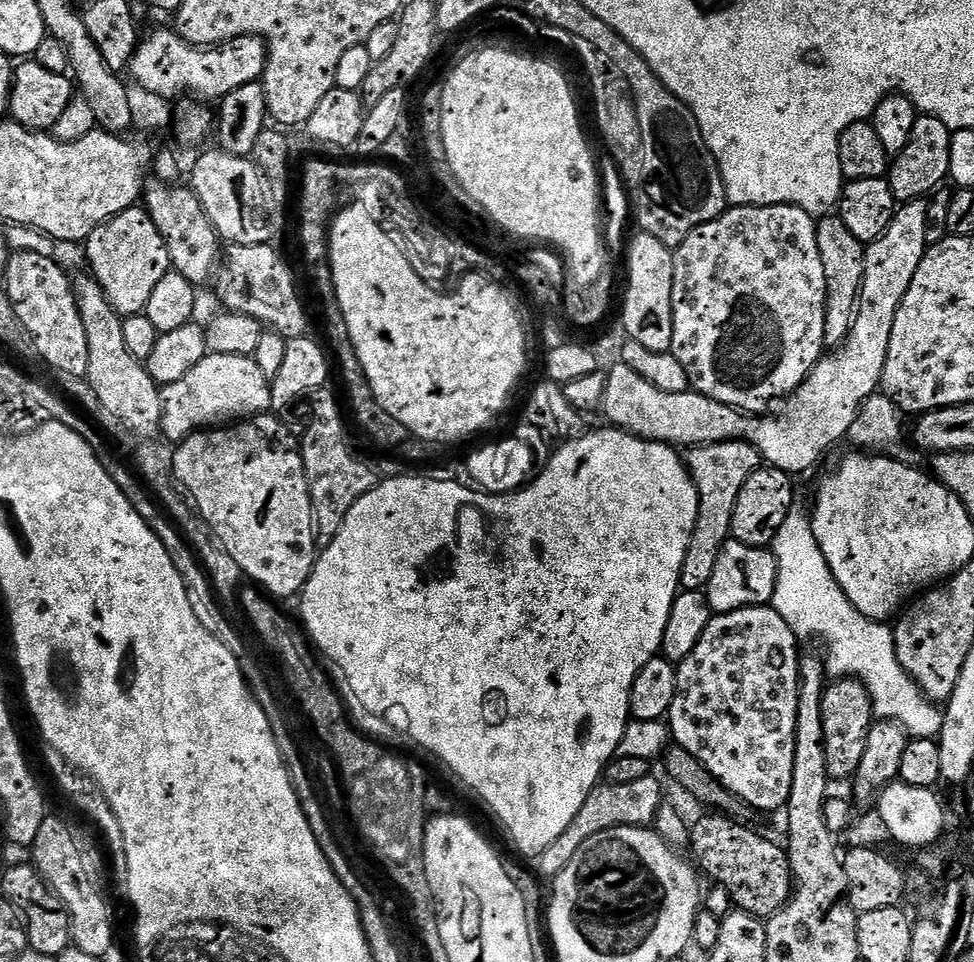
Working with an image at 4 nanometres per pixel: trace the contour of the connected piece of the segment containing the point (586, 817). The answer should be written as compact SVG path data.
M651 774L639 778L636 782L622 782L621 784L601 782L597 784L593 792L586 798L586 802L582 802L582 810L578 810L578 814L574 814L574 822L570 822L570 826L566 826L566 830L562 830L562 834L558 834L558 838L554 838L554 842L550 842L550 846L546 846L546 850L542 850L540 855L535 857L534 864L536 864L537 870L548 878L554 878L567 866L570 858L574 858L574 854L578 854L582 842L586 842L586 838L594 838L594 834L602 834L602 830L622 826L649 827L656 819L658 806L666 798L666 792L660 789L660 784L655 778L656 776Z

